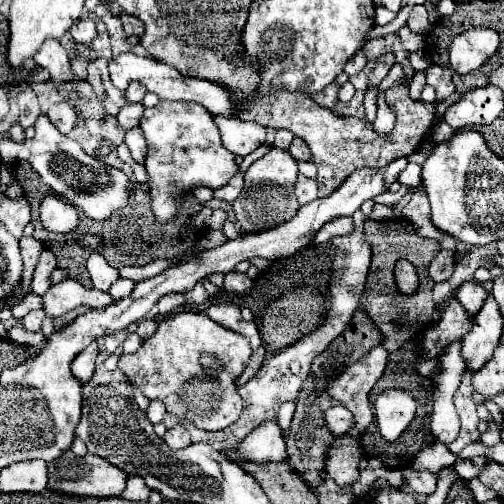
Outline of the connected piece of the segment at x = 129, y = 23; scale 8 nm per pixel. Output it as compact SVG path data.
M120 16L120 20L122 20L126 36L138 36L138 38L142 38L144 24L140 24L140 20L136 20L134 16Z

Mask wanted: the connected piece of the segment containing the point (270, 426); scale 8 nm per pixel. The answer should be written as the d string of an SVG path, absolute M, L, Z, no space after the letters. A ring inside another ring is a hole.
M264 420L264 424L256 426L240 444L236 444L234 454L240 462L252 464L268 464L286 460L286 436L278 420Z

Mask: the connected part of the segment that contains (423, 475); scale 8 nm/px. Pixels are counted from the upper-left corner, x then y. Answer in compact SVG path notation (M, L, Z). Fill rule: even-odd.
M414 468L402 470L402 478L406 484L406 490L412 494L432 494L436 490L438 476L430 472L420 472Z

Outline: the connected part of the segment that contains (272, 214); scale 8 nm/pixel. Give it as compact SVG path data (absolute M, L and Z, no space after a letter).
M272 148L266 156L256 160L244 174L244 190L234 200L236 222L242 232L260 232L260 228L274 228L288 222L300 208L294 196L298 166L286 150Z

